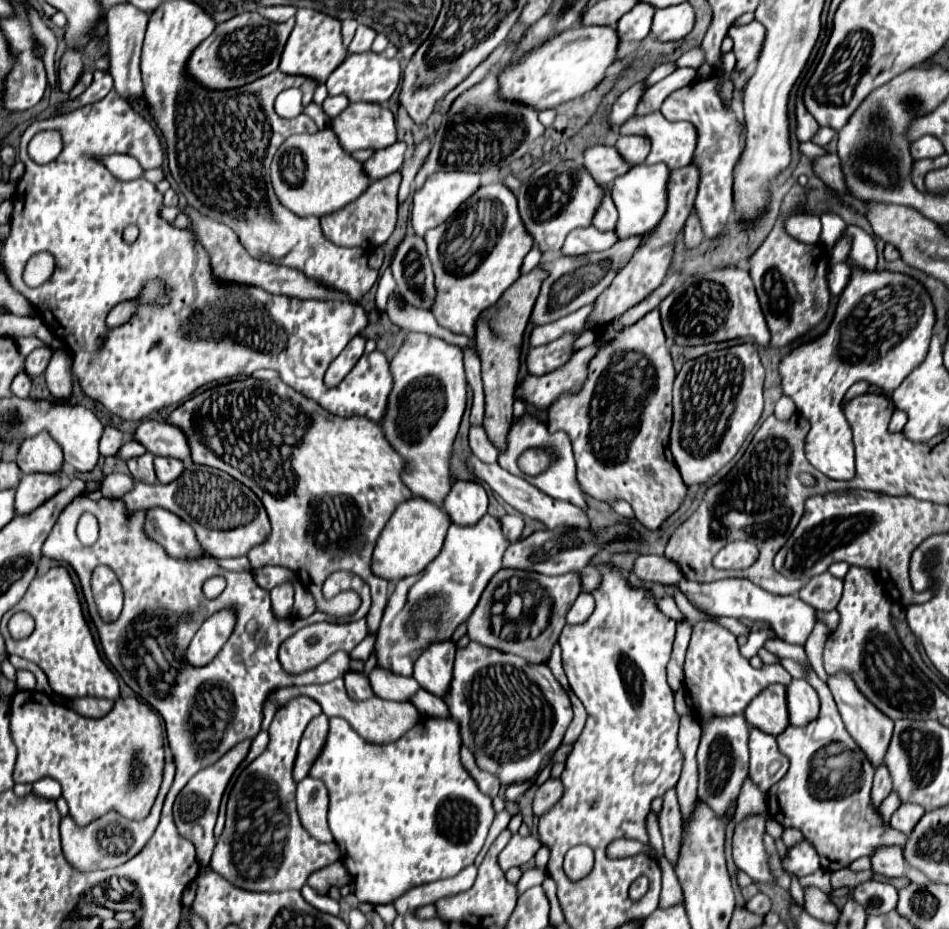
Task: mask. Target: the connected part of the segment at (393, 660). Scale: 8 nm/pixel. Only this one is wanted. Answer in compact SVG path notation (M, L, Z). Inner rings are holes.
M483 515L473 527L457 527L455 523L451 523L441 553L421 573L417 573L413 577L403 577L403 579L399 579L395 583L393 593L389 597L389 603L385 607L383 619L381 619L381 627L377 631L377 643L375 643L377 665L381 665L381 667L385 667L385 669L389 669L393 673L413 675L413 663L421 655L421 651L433 639L449 639L453 635L455 627L459 623L467 621L467 617L475 609L483 589L487 587L489 579L501 569L501 557L503 557L507 547L509 547L509 543L501 533L499 519L495 519L491 515ZM415 585L417 585L423 599L409 599L409 591Z

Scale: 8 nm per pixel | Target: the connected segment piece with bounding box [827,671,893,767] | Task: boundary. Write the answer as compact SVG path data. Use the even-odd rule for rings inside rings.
M841 671L841 675L829 675L827 687L831 689L833 699L837 703L837 709L841 713L841 719L843 719L847 731L851 733L851 737L855 739L855 743L869 757L869 761L873 763L873 767L881 765L883 763L883 755L887 751L887 745L891 741L893 721L887 715L881 715L881 711L877 711L877 707L873 707L871 703L867 703L863 699L861 691L857 691L857 685L853 683L853 679L849 679L849 675L845 675L845 671Z

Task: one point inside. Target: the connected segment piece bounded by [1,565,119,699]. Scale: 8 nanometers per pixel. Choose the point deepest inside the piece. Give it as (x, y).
(68, 655)

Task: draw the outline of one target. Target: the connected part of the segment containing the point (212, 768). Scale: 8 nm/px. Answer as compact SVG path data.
M241 741L237 743L225 757L221 757L217 763L209 765L207 769L199 771L183 789L181 793L177 795L175 799L175 805L173 805L173 817L175 817L175 825L177 825L177 831L189 839L195 849L197 849L197 861L201 863L201 867L207 867L209 865L209 859L211 859L211 853L213 853L213 847L215 847L215 835L213 835L213 827L215 827L215 819L217 819L217 811L219 811L219 801L225 793L225 787L227 783L231 781L235 769L239 767L239 763L245 759L247 751L251 747L251 741Z

